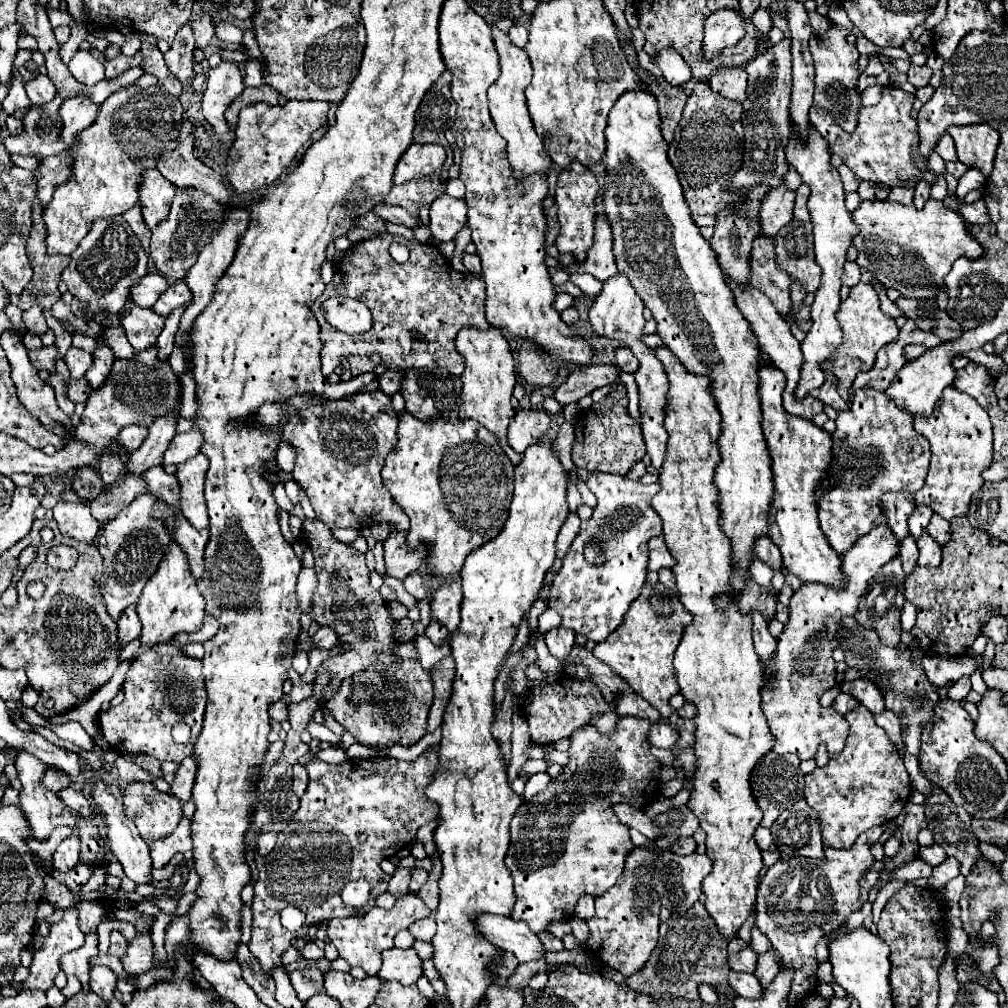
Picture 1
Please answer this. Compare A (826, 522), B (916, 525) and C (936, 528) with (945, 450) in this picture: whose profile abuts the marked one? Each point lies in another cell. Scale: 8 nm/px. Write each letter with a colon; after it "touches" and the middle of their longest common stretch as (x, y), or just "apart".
A: touches (929, 449)
B: touches (926, 505)
C: touches (941, 516)

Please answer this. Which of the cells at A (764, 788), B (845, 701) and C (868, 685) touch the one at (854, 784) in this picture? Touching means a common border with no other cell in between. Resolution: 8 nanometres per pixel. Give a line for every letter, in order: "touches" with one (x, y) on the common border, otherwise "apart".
A: touches (803, 786)
B: touches (851, 710)
C: touches (867, 708)

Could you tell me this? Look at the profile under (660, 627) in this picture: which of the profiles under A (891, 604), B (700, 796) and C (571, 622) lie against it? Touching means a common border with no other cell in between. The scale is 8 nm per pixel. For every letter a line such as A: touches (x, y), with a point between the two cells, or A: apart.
A: apart
B: touches (680, 638)
C: touches (623, 616)

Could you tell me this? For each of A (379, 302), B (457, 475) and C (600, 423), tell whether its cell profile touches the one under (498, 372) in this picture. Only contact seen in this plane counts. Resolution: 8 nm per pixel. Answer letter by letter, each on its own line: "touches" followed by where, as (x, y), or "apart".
A: touches (459, 351)
B: touches (493, 435)
C: apart

